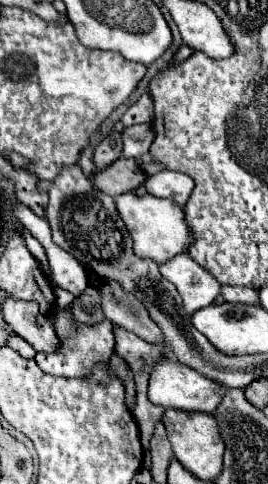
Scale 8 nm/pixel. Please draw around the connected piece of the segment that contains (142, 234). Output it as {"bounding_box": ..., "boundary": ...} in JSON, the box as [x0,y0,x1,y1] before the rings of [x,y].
{"bounding_box":[116,192,194,264],"boundary":[[[126,192],[120,194],[116,198],[116,206],[118,212],[122,216],[122,220],[126,222],[132,240],[134,240],[134,252],[140,258],[152,258],[158,264],[168,262],[170,258],[174,258],[176,254],[182,254],[188,250],[188,246],[194,242],[192,230],[186,224],[186,216],[184,216],[184,208],[174,202],[174,200],[164,200],[164,198],[156,198],[156,196],[138,196],[134,192]]]}

